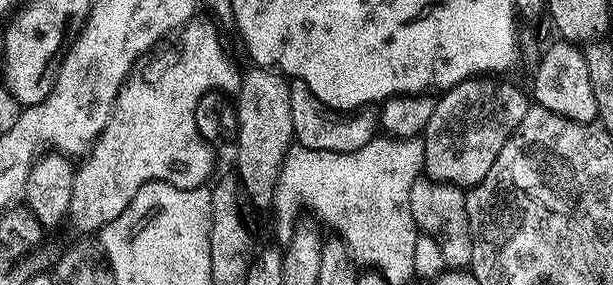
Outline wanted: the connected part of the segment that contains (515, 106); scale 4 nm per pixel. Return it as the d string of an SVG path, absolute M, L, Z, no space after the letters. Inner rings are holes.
M473 77L447 88L437 98L434 117L426 125L424 141L424 171L439 183L452 183L467 189L490 173L490 165L498 161L502 145L522 125L530 106L527 90L512 83L499 83L496 77Z

